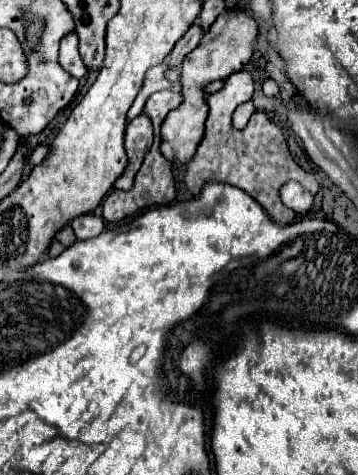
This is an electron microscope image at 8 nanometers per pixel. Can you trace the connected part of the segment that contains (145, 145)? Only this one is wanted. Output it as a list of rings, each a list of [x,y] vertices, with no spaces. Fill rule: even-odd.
[[[138,115],[134,117],[128,127],[126,127],[126,153],[128,153],[128,167],[126,171],[120,175],[120,179],[116,181],[116,189],[128,191],[134,183],[134,175],[138,173],[144,155],[148,153],[150,145],[152,145],[152,121],[148,115]]]

